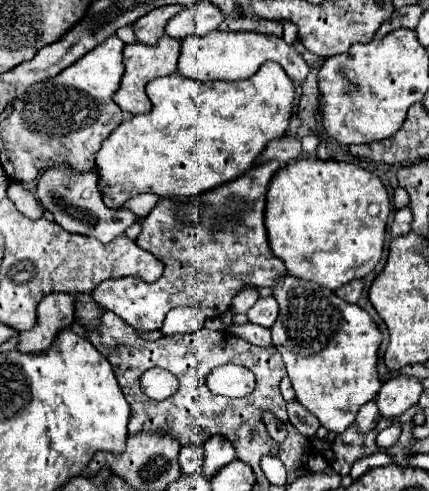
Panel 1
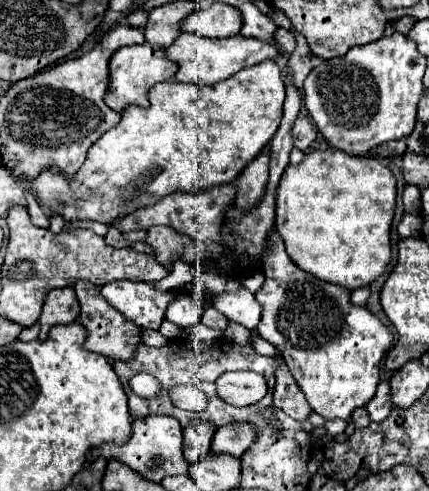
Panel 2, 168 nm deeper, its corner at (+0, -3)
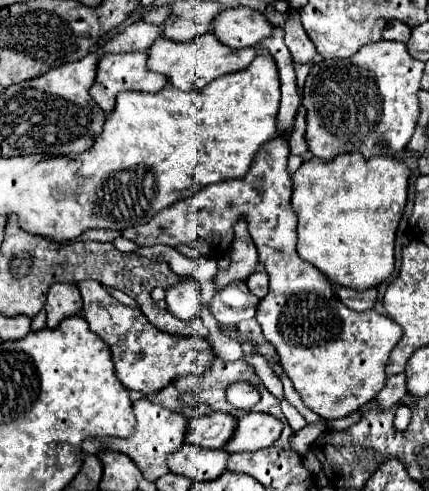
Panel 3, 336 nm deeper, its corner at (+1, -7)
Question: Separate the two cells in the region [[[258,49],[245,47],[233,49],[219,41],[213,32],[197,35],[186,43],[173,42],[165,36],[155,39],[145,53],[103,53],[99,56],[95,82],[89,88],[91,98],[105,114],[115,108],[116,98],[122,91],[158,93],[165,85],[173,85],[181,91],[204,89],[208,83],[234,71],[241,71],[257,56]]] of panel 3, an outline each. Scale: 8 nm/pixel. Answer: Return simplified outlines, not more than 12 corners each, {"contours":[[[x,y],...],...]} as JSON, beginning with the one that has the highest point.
{"contours":[[[213,32],[186,43],[165,36],[147,68],[181,91],[241,71],[258,49],[233,49]],[[147,53],[99,56],[91,98],[105,114],[122,91],[158,93]]]}

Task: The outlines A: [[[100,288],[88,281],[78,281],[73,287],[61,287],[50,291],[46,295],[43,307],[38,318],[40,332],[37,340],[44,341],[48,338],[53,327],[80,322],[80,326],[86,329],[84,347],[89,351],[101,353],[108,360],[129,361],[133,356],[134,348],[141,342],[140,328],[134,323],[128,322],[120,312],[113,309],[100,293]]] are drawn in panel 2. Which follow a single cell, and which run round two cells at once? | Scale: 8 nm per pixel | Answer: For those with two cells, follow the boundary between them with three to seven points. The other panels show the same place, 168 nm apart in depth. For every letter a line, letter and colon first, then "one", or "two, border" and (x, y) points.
A: two, border (73, 287), (79, 306), (77, 321)

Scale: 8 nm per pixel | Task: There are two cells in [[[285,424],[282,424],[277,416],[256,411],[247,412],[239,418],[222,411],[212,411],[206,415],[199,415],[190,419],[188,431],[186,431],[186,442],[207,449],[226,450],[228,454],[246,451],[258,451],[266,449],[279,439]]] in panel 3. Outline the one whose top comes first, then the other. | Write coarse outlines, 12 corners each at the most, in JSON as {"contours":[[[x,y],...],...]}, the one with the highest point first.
{"contours":[[[256,411],[238,418],[228,454],[266,449],[285,424]],[[222,411],[189,420],[186,442],[226,450],[238,418]]]}

